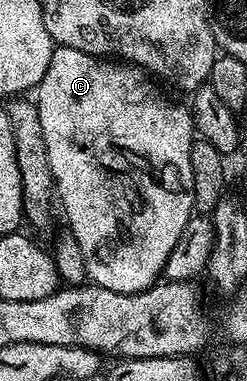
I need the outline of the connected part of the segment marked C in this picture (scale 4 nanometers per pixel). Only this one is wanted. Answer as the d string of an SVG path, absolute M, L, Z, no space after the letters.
M57 47L53 51L50 66L42 82L34 92L38 118L42 118L42 135L46 137L46 150L50 154L50 170L56 180L55 195L59 203L60 200L64 203L64 216L68 219L67 231L77 240L85 258L87 279L99 288L114 290L127 296L144 292L161 279L166 262L170 258L170 250L174 250L174 242L178 242L178 234L182 234L182 226L186 226L186 222L194 214L194 170L190 170L190 150L194 143L192 113L185 105L183 108L182 105L160 96L156 87L157 81L135 64L91 56L73 48Z

